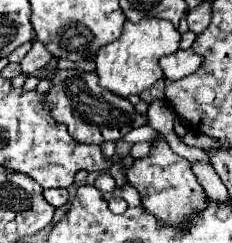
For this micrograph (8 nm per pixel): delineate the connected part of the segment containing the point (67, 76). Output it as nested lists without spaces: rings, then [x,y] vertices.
[[[58,70],[52,78],[54,86],[48,92],[46,102],[52,104],[52,118],[68,126],[74,140],[84,144],[102,144],[106,140],[120,140],[130,130],[148,124],[148,116],[134,110],[128,98],[120,98],[106,88],[100,88],[96,74],[80,70]]]

